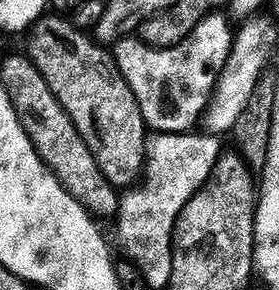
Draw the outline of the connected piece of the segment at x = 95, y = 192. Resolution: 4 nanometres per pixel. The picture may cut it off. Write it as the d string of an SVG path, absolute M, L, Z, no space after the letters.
M37 70L24 71L20 76L20 84L31 108L36 112L26 120L27 126L34 128L30 132L30 138L34 141L33 149L54 171L57 178L62 181L62 185L70 191L70 195L77 202L81 202L99 219L112 217L118 210L119 191L107 183L95 159L94 151L80 136L72 116L68 116L68 112L52 92L52 88L48 88L44 76Z

